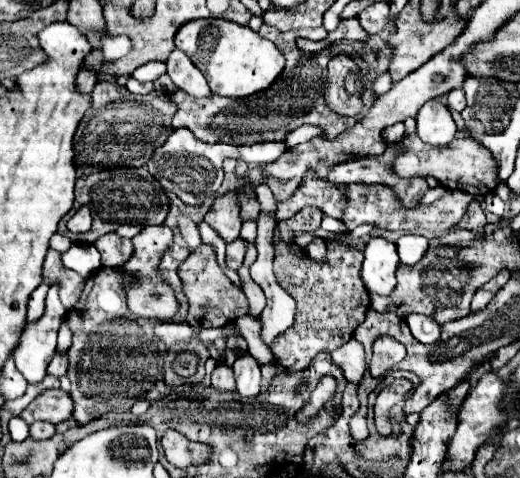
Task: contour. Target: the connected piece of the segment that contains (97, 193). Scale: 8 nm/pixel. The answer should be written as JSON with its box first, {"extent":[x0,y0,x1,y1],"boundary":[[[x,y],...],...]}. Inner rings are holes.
{"extent":[74,166,168,244],"boundary":[[[122,166],[122,168],[114,168],[114,170],[102,170],[102,172],[96,172],[90,176],[80,176],[76,180],[74,208],[82,206],[82,204],[90,204],[92,218],[94,218],[92,228],[86,234],[78,236],[80,242],[88,242],[88,244],[96,242],[98,236],[114,230],[118,224],[124,224],[124,222],[128,222],[128,224],[162,224],[166,218],[166,212],[168,212],[168,198],[164,194],[162,186],[156,182],[156,178],[150,176],[146,166],[142,166],[142,168]]]}

